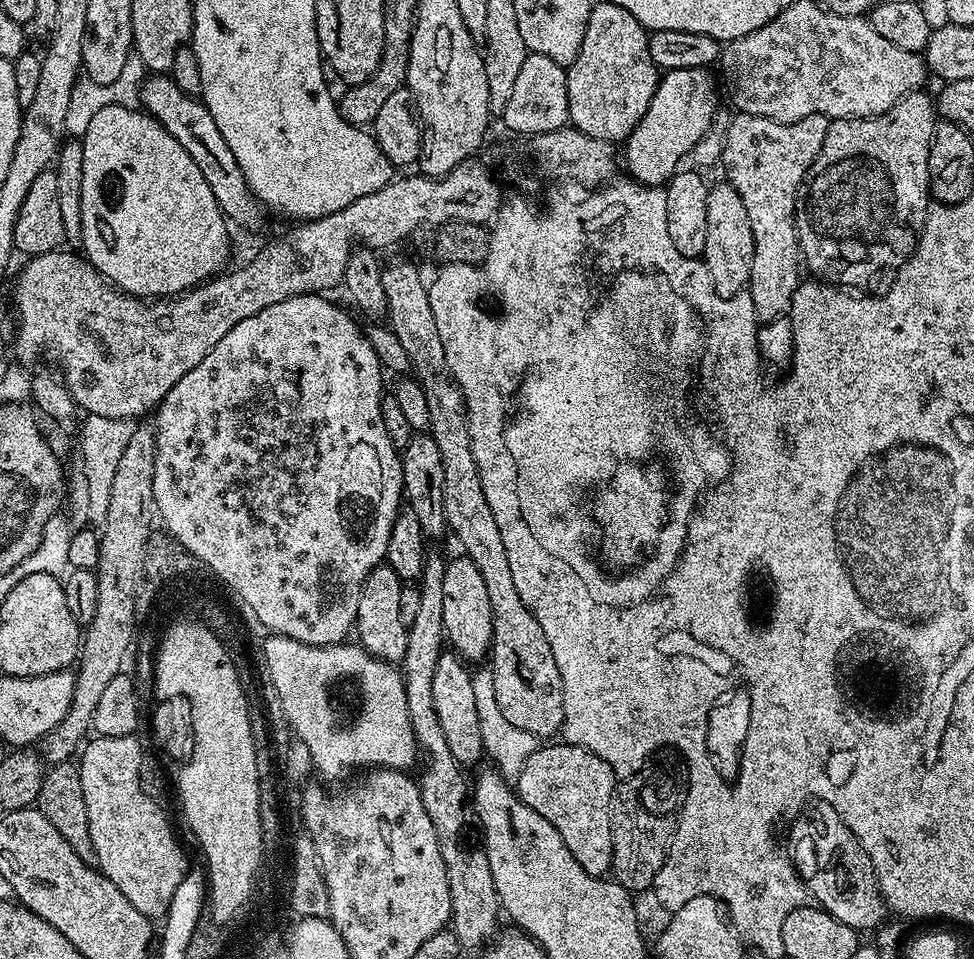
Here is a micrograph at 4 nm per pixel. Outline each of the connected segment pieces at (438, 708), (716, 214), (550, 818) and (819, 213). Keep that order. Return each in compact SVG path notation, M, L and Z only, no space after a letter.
M452 650L441 651L438 666L434 670L434 711L438 714L438 723L442 725L446 746L450 746L450 754L454 754L461 769L469 770L480 759L485 759L482 726L478 722L478 705L474 703L472 672L469 665Z
M727 182L713 183L706 198L706 246L702 257L710 270L710 278L714 282L714 290L723 296L737 296L745 291L750 278L750 266L754 262L754 230L750 230L750 217L746 215L746 205L734 186Z
M557 742L523 757L514 791L520 801L530 806L566 842L566 850L574 854L574 862L591 876L607 877L612 870L612 798L618 778L612 767L598 754L573 744Z
M917 90L906 94L890 110L886 110L877 116L849 116L847 120L832 120L826 130L826 142L822 142L822 150L818 158L810 166L806 178L800 183L800 189L796 195L796 229L798 230L798 242L802 264L808 268L813 277L825 282L831 282L837 286L843 286L849 290L860 290L863 284L872 284L883 272L895 273L904 267L911 258L920 242L920 231L924 229L924 217L928 215L930 207L930 193L928 191L928 175L930 174L930 146L932 135L936 129L938 113L933 97L927 96L927 91Z

